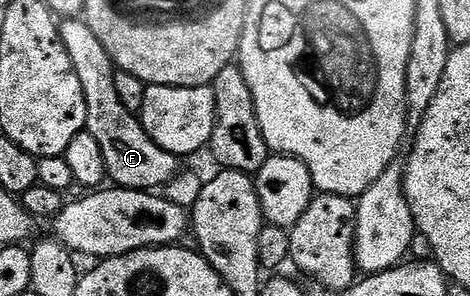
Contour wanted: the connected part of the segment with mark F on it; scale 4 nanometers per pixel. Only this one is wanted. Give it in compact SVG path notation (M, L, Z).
M64 20L59 26L59 34L65 43L65 51L69 51L69 59L81 79L87 108L86 132L91 133L93 139L97 139L101 146L108 178L124 189L162 190L180 174L180 158L161 148L147 134L138 116L129 112L125 103L121 103L115 86L116 66L105 47L101 47L101 39L97 39L97 35L93 35L93 31L87 26L86 20Z

